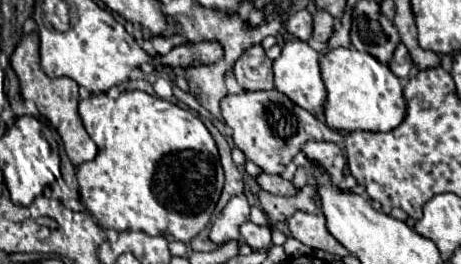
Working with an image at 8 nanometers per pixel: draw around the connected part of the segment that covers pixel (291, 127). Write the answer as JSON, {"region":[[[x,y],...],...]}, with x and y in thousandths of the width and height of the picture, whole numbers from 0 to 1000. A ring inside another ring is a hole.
{"region":[[[562,341],[531,348],[523,364],[488,364],[479,379],[479,424],[488,470],[505,492],[510,553],[536,591],[536,606],[553,614],[575,659],[610,659],[618,629],[636,606],[644,568],[675,530],[709,530],[727,545],[744,545],[744,515],[731,492],[718,492],[701,462],[692,462],[666,417],[640,402],[618,356],[601,341]]]}

